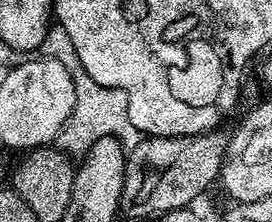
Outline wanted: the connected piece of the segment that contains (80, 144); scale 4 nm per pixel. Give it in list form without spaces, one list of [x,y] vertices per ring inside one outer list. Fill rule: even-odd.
[[[52,25],[46,32],[46,36],[39,49],[42,57],[58,60],[63,68],[71,75],[72,83],[75,87],[75,108],[72,109],[71,116],[68,117],[56,140],[56,146],[66,154],[81,158],[86,151],[94,146],[96,140],[114,137],[122,127],[125,128],[128,123],[127,116],[127,94],[122,89],[113,89],[110,86],[97,84],[79,60],[71,36],[63,27]]]

